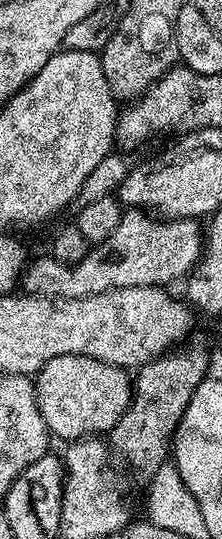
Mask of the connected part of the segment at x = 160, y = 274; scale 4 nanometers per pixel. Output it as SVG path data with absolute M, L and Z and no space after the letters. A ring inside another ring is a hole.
M130 207L123 212L120 227L116 227L108 239L91 247L84 259L69 266L52 255L38 257L35 261L33 258L27 264L20 285L27 294L36 297L64 299L80 299L120 287L170 287L173 281L181 282L194 270L202 257L203 248L204 229L197 220L163 219L137 207Z

